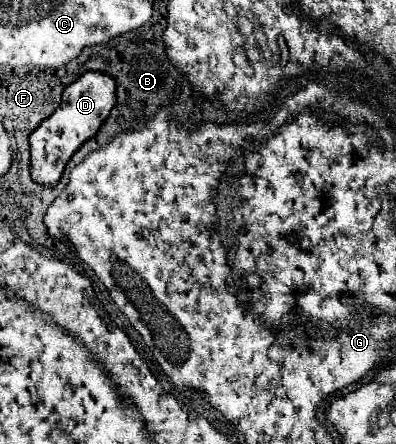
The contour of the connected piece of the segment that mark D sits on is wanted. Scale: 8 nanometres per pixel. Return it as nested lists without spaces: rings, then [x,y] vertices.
[[[87,72],[79,80],[69,84],[63,92],[61,106],[47,120],[43,120],[29,136],[31,178],[47,186],[57,184],[69,158],[77,152],[81,144],[85,144],[89,138],[97,134],[99,126],[109,116],[113,104],[115,104],[115,80],[111,80],[111,76],[99,72]]]

